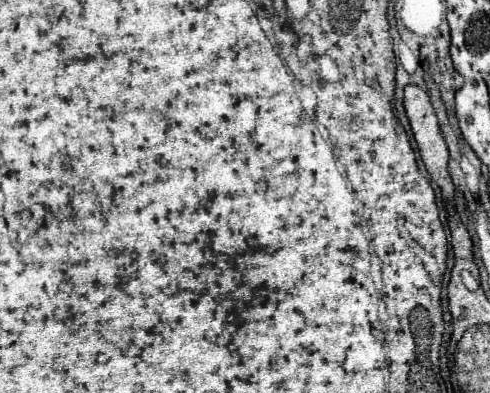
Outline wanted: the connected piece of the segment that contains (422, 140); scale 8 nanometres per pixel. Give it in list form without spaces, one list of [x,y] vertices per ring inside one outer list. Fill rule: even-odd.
[[[406,85],[406,89],[404,89],[404,109],[406,109],[406,115],[410,119],[420,157],[422,157],[430,177],[440,185],[442,195],[446,199],[452,199],[454,187],[452,187],[452,179],[450,179],[450,173],[448,173],[448,147],[446,147],[444,137],[440,133],[440,125],[438,125],[438,119],[436,119],[436,113],[434,113],[434,107],[430,103],[428,93],[424,89],[418,89],[416,85]]]

